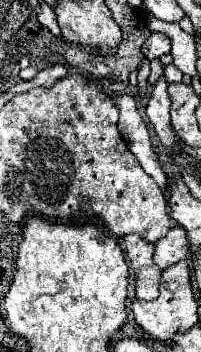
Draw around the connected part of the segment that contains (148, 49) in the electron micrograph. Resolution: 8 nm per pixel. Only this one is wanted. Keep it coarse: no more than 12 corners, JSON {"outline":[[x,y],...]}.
{"outline":[[152,32],[142,46],[148,60],[170,52],[170,38]]}

